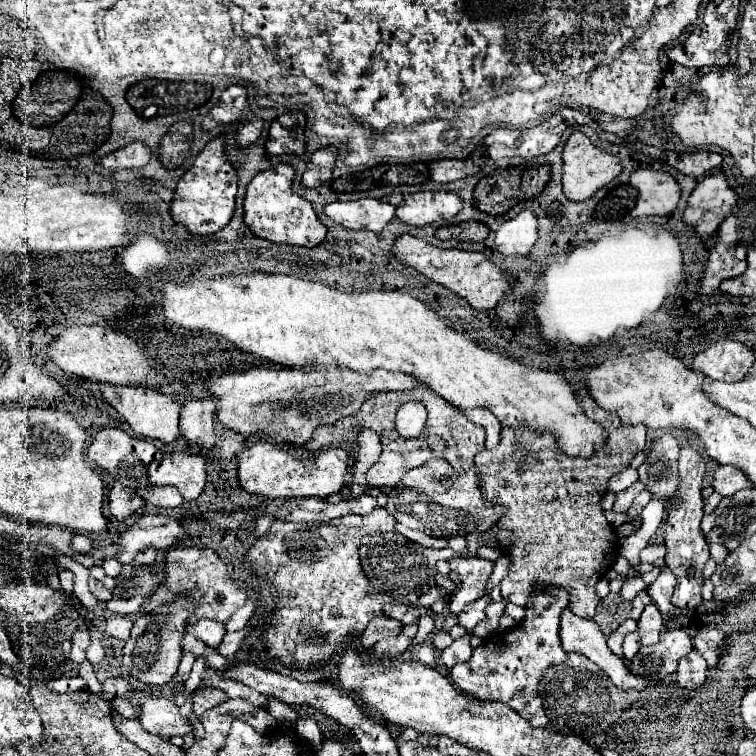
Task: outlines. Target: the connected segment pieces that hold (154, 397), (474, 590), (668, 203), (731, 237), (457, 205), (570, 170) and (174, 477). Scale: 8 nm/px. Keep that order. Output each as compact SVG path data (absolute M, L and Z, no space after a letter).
M109 383L101 385L101 393L105 401L125 417L129 427L139 435L141 439L157 439L161 443L173 443L181 433L179 433L179 413L181 405L171 401L167 395L153 391L153 389L139 389L139 387L115 387Z
M455 557L449 561L449 567L459 573L459 589L451 595L449 611L451 617L459 615L467 603L477 601L485 595L487 579L493 571L493 563L479 557Z
M639 169L629 177L631 187L637 191L635 207L631 209L631 217L653 217L653 215L667 215L679 203L679 185L677 181L667 175L665 171L653 169Z
M729 215L717 231L717 243L707 259L705 273L699 279L699 295L715 293L721 281L739 277L747 269L747 249L735 241L737 231L737 215Z
M421 191L413 195L393 193L385 201L395 205L395 217L407 225L423 227L437 219L451 219L461 211L461 199L457 193L447 191Z
M573 131L563 149L563 193L569 201L587 201L603 185L613 181L621 171L615 155L597 149L581 131Z
M173 453L149 465L151 485L173 485L185 501L193 501L205 487L205 459L201 455Z

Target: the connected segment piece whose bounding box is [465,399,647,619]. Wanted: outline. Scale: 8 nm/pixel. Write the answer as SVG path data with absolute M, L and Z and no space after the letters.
M581 399L581 405L585 409L585 415L589 419L597 421L599 425L603 425L605 431L609 433L605 447L601 447L597 451L597 455L591 459L565 457L557 449L555 437L549 437L549 433L539 435L527 427L503 429L501 443L497 449L477 453L475 467L481 475L481 483L479 483L481 493L483 493L485 501L489 501L491 505L501 505L505 511L497 521L499 531L495 537L483 539L479 531L471 531L465 535L465 539L467 539L467 551L471 555L475 555L479 551L479 547L487 545L487 547L501 549L503 555L509 557L509 561L511 561L509 573L499 583L499 589L501 589L501 595L505 601L511 601L515 605L525 605L531 591L533 591L533 585L539 581L541 583L549 581L549 585L563 587L569 591L571 609L575 615L591 619L595 615L595 607L599 603L599 597L595 593L595 585L613 567L615 559L619 557L619 549L621 549L621 539L615 533L613 525L609 525L609 521L605 519L605 513L601 509L601 499L607 492L607 481L613 475L627 469L631 459L641 449L645 449L647 427L645 425L625 425L619 421L619 417L615 413L609 413L609 411L593 413L593 411L601 409L593 399Z

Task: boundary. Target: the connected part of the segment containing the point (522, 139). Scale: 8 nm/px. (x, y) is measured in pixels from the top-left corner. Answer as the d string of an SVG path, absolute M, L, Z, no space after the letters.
M564 108L551 116L545 123L541 125L535 125L535 127L529 127L529 129L493 129L485 141L483 141L483 147L487 151L487 155L497 161L497 159L503 159L503 157L523 157L523 159L533 159L533 157L539 157L539 155L545 155L549 153L561 139L561 135L565 133L565 129L573 125L582 124L583 115L580 111Z

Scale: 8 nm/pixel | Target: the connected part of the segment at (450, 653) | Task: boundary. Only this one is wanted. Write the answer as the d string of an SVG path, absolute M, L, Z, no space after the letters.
M465 635L465 637L457 639L451 647L447 647L447 649L441 653L441 661L443 661L443 665L445 665L447 669L453 669L453 665L457 665L457 663L469 661L469 657L471 657L469 639L471 639L471 635Z

